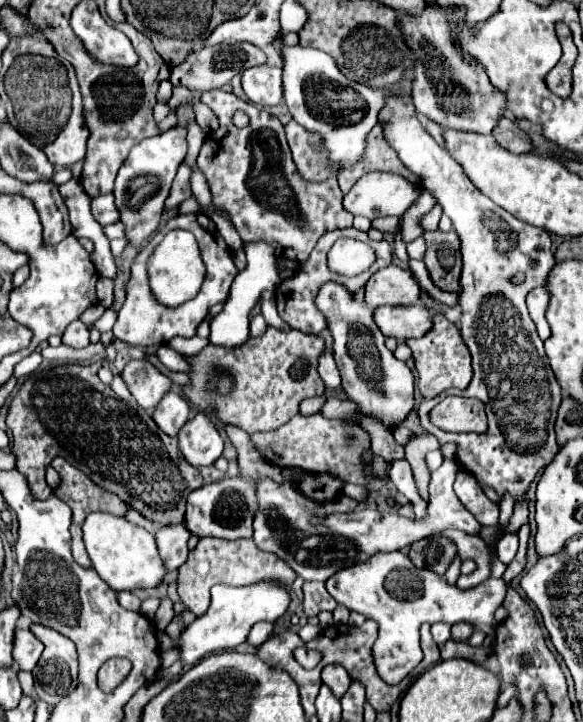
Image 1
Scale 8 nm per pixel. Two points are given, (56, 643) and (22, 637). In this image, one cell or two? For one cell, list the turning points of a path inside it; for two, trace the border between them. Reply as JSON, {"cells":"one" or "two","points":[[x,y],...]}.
{"cells":"two","points":[[29,629],[44,645],[43,654],[32,672]]}

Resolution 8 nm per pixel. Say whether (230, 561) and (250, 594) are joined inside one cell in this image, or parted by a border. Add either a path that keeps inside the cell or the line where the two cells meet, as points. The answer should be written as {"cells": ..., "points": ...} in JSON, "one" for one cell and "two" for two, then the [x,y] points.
{"cells":"two","points":[[200,617],[209,608],[211,602],[210,590],[215,585],[245,586],[258,583],[259,581],[275,580],[284,582],[289,587]]}

